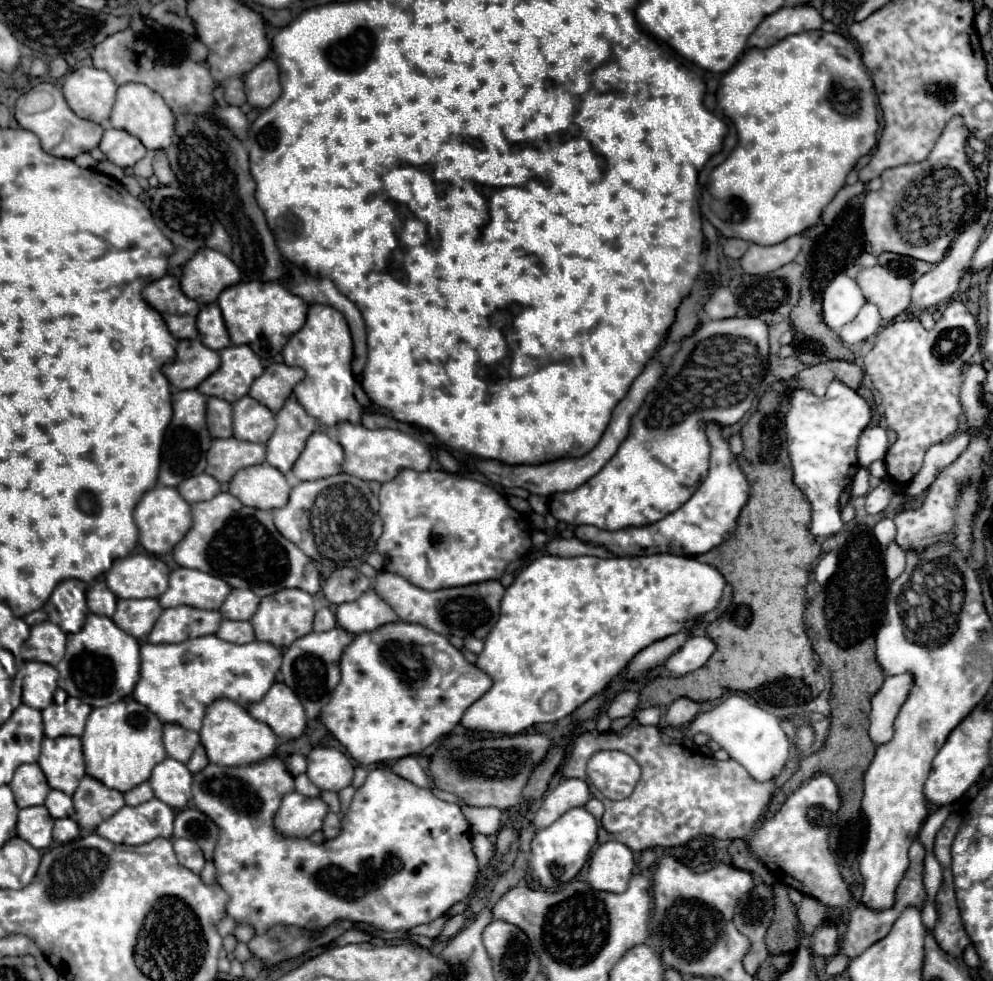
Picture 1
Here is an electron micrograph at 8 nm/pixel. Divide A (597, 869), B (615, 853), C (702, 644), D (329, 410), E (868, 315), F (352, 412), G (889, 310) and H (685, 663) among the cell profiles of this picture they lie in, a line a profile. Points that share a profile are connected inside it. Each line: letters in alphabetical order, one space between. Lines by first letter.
A B
C H
D F
E
G

